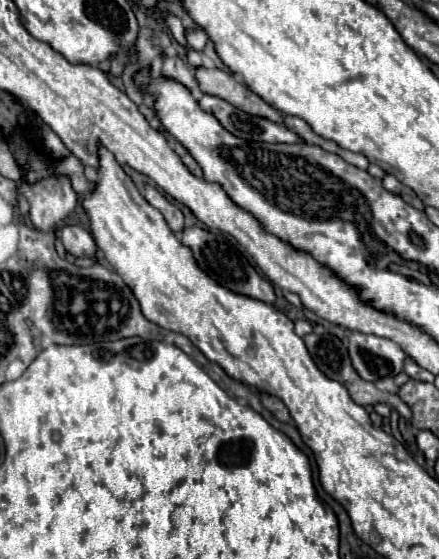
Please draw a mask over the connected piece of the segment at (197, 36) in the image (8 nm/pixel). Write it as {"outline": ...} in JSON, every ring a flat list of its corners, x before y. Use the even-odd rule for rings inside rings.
{"outline":[[187,32,187,42,189,42,191,48,203,52,203,48,205,48,207,42,209,42,209,36,207,36,205,32]]}

